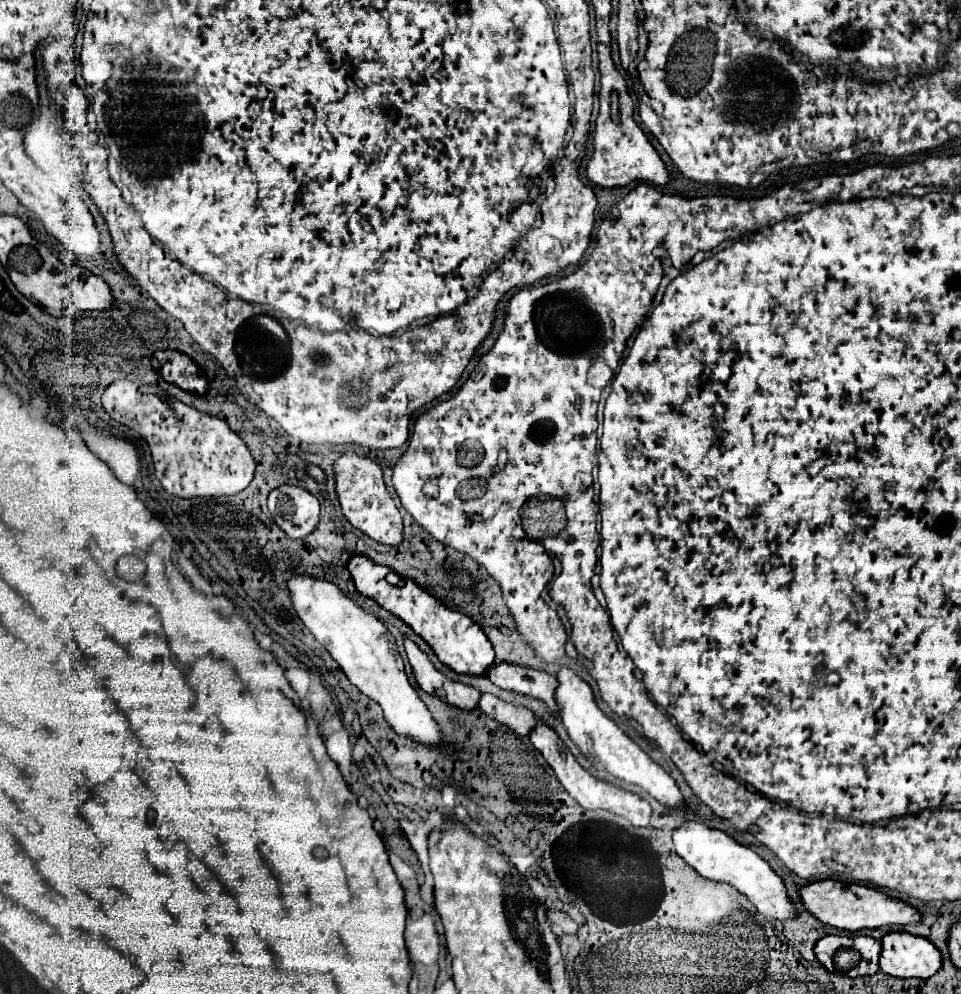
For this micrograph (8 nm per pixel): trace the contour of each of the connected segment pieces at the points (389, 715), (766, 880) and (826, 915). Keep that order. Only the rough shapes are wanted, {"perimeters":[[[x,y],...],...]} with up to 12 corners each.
{"perimeters":[[[292,572],[294,610],[416,742],[440,730],[404,672],[394,636],[336,584]],[[702,822],[674,828],[700,876],[726,882],[764,916],[794,916],[782,878],[748,846]],[[836,880],[798,890],[804,908],[840,930],[912,924],[902,900]]]}

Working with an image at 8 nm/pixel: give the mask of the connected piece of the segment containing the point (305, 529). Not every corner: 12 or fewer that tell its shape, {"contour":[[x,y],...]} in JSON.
{"contour":[[292,484],[274,488],[268,510],[294,540],[308,536],[320,502]]}

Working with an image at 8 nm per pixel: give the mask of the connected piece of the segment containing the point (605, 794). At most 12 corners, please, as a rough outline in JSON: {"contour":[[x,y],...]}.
{"contour":[[552,728],[530,732],[560,784],[580,806],[648,826],[650,804],[594,778]]}

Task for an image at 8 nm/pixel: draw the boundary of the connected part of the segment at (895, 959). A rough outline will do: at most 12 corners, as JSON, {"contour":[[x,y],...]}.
{"contour":[[888,932],[880,970],[930,978],[942,966],[922,936]]}

